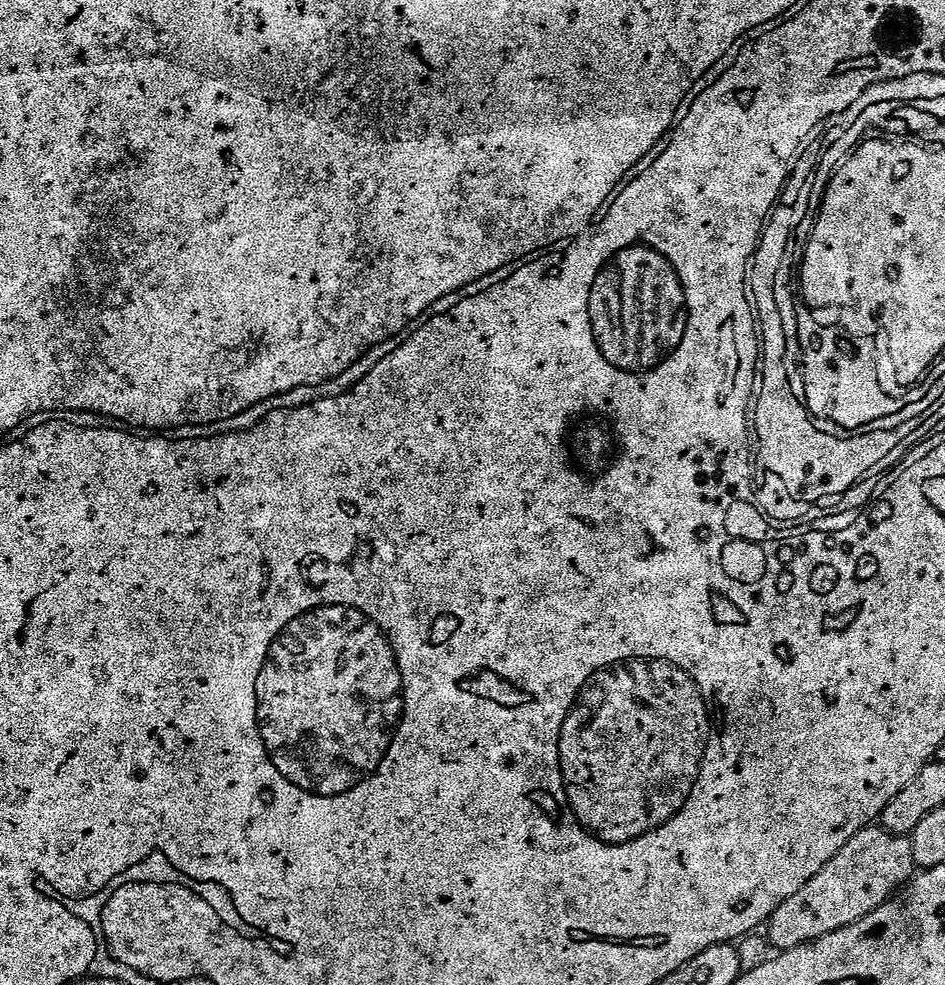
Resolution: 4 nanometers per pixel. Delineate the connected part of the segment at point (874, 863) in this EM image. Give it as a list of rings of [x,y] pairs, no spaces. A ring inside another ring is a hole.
[[[882,826],[863,828],[818,870],[818,874],[814,874],[814,878],[810,878],[810,882],[806,882],[806,886],[802,886],[802,890],[798,890],[798,894],[780,903],[766,925],[768,936],[776,950],[785,952],[826,934],[834,934],[834,930],[842,930],[866,918],[866,914],[874,914],[878,906],[891,900],[917,872],[909,837],[895,836]]]

